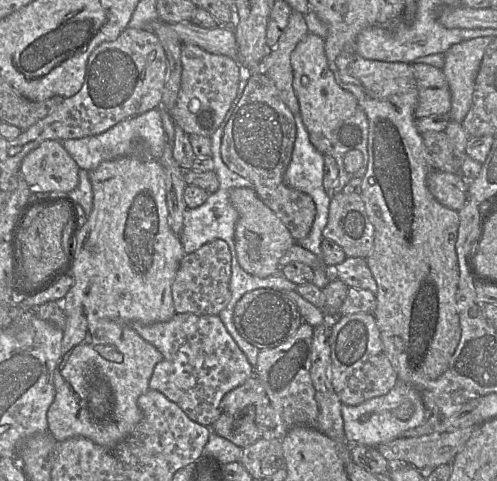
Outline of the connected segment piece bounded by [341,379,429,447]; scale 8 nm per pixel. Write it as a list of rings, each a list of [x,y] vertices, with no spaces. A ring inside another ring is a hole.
[[[399,379],[387,394],[371,398],[356,406],[342,404],[341,412],[348,444],[360,444],[370,447],[377,447],[379,444],[403,437],[407,430],[423,424],[429,415],[422,402],[419,389]],[[404,401],[411,401],[413,403],[414,412],[409,419],[400,420],[394,415],[394,410]]]

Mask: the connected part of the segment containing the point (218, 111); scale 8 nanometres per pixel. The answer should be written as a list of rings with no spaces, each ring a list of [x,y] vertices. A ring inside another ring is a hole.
[[[192,44],[182,45],[181,62],[181,86],[170,116],[188,135],[211,137],[224,121],[237,95],[240,64],[229,56],[212,54]]]

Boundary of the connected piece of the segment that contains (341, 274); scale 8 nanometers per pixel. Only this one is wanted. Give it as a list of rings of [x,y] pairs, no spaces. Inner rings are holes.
[[[346,257],[342,263],[329,268],[334,277],[344,282],[348,288],[369,290],[377,300],[377,284],[365,258]]]

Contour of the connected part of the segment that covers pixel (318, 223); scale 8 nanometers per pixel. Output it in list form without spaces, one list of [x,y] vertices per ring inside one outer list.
[[[300,113],[294,115],[296,122],[296,140],[292,152],[291,161],[284,173],[284,182],[291,188],[309,194],[316,205],[316,216],[309,235],[300,240],[297,244],[309,250],[319,258],[322,258],[321,242],[323,239],[323,230],[327,225],[329,215],[329,205],[331,201],[330,194],[323,187],[324,176],[324,155],[320,153],[310,142],[309,132],[302,122]]]

